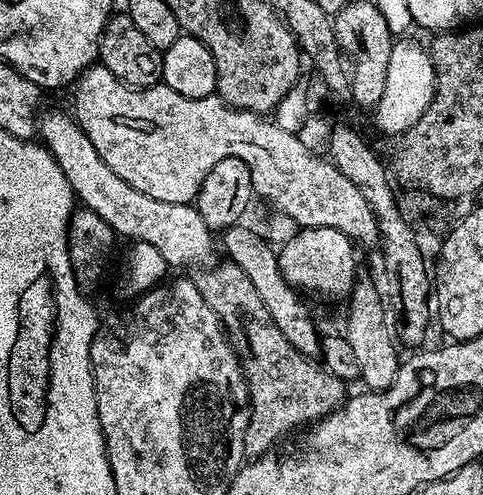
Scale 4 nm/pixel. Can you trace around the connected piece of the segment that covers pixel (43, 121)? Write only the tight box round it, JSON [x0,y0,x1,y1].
[37,107,214,268]

